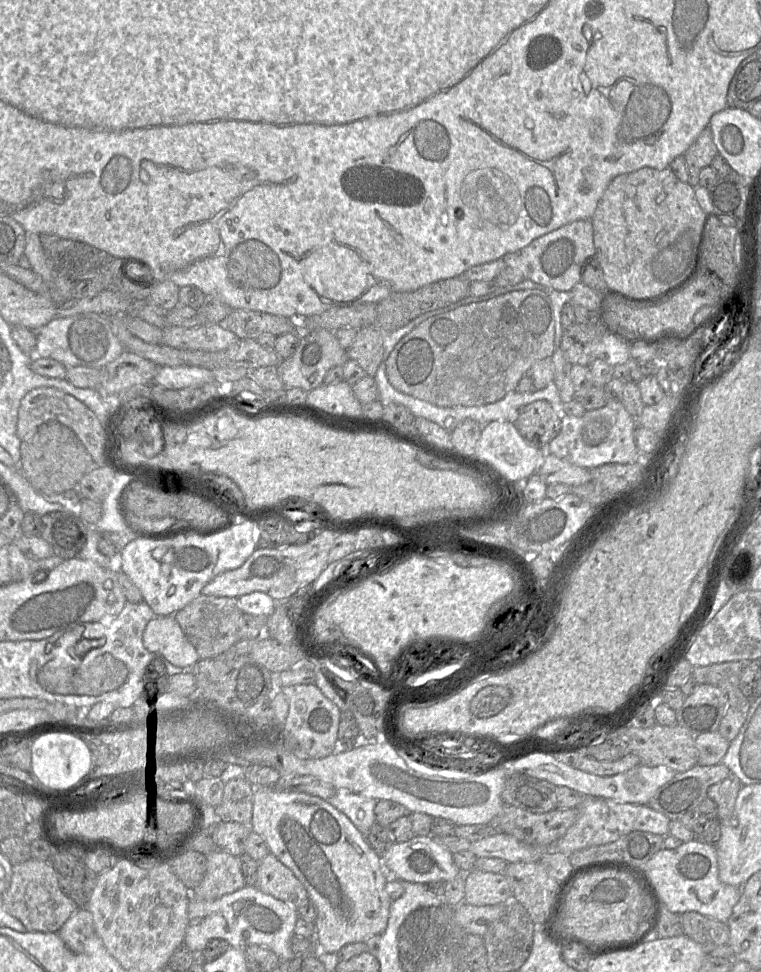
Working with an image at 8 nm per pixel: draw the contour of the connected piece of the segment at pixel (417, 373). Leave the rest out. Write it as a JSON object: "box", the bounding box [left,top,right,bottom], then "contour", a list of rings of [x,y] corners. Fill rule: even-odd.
{"box":[386,289,555,407],"contour":[[[538,289],[517,290],[481,302],[462,305],[456,309],[426,319],[395,345],[386,361],[386,374],[390,384],[399,392],[440,407],[481,406],[494,403],[516,390],[524,373],[538,360],[551,358],[555,351],[555,320],[549,295]]]}

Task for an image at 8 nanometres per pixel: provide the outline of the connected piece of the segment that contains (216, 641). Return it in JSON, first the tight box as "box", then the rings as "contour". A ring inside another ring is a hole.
{"box":[174,595,243,659],"contour":[[[199,595],[174,615],[200,659],[215,658],[225,653],[238,641],[239,620],[243,612],[237,598]]]}

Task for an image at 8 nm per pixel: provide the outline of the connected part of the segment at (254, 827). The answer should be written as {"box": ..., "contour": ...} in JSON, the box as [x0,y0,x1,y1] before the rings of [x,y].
{"box":[250,787,393,953],"contour":[[[255,787],[250,829],[266,841],[270,853],[287,866],[305,887],[317,910],[314,942],[321,952],[336,953],[346,944],[365,942],[386,929],[393,901],[385,890],[390,874],[366,837],[343,812],[328,801],[303,792]]]}

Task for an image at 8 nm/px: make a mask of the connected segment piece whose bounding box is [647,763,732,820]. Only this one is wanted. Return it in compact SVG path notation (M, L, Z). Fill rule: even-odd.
M722 763L708 766L695 765L684 772L677 772L668 782L659 787L649 805L652 809L661 812L670 820L679 820L688 811L696 809L707 797L707 789L729 776L731 771Z

